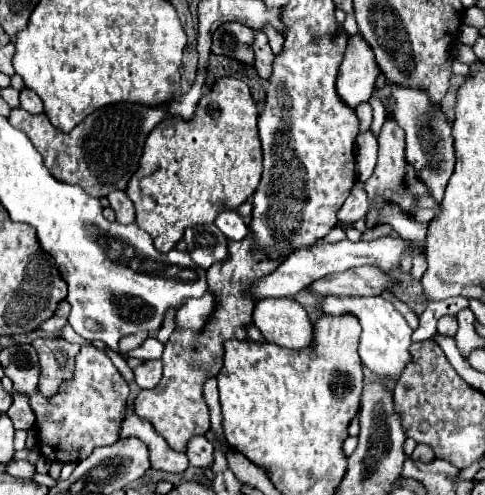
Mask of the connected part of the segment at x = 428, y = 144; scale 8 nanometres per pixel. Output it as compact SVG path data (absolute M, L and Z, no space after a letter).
M387 84L381 90L381 100L387 96L393 96L397 100L397 106L391 110L393 118L399 122L399 126L405 130L405 142L407 142L407 160L415 166L417 176L427 182L431 188L431 194L437 202L443 200L443 190L447 186L447 180L451 176L451 166L447 158L439 158L439 150L451 150L453 140L451 140L451 124L445 120L441 110L431 106L429 98L421 90L411 90L411 88L399 88L393 84Z

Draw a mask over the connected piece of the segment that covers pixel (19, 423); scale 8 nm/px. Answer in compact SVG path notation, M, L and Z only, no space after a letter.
M13 394L13 404L7 410L7 414L11 416L15 428L29 430L33 426L33 422L35 422L35 412L31 410L31 406L29 406L29 402L27 402L27 398L23 394Z

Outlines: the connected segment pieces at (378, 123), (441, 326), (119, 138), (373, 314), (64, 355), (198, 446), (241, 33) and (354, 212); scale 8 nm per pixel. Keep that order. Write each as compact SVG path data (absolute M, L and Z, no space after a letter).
M371 98L369 100L371 102L371 106L373 106L373 132L375 132L375 136L379 134L379 130L381 130L381 126L383 126L383 120L385 120L385 106L379 102L379 98Z
M443 316L443 318L439 318L437 330L439 330L439 334L455 336L457 334L457 318L455 316Z
M119 102L111 106L103 106L89 114L79 126L71 132L61 132L55 128L47 114L31 114L21 106L11 110L9 122L11 126L23 130L37 152L43 156L47 170L59 180L67 184L79 184L93 198L107 196L113 190L125 190L131 176L139 166L139 158L143 154L143 144L149 132L167 116L167 104L163 106L143 106L133 102Z
M327 296L323 300L323 312L325 314L345 314L345 312L355 314L363 326L361 346L359 346L359 356L363 360L363 366L381 378L391 378L399 382L403 370L413 362L409 352L413 330L409 328L405 318L393 308L391 302L383 300L381 296L349 296L349 298Z
M37 338L33 340L33 346L41 362L39 390L45 398L51 398L51 394L55 394L55 390L71 378L75 370L75 356L81 346L69 344L61 338Z
M195 436L187 442L187 452L185 454L187 454L191 466L197 466L197 468L211 466L211 462L213 462L213 444L205 436Z
M227 22L219 26L213 34L213 54L225 54L231 58L237 58L245 64L253 64L253 30L247 26L241 26L239 22Z
M357 180L351 194L349 194L349 198L345 200L345 204L339 210L339 222L361 220L367 214L367 206L369 206L367 192L363 190L363 184Z

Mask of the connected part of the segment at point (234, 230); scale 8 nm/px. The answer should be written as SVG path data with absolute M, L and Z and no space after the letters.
M229 208L221 210L219 216L215 218L215 224L231 240L243 240L247 236L247 226L237 210L229 210Z

